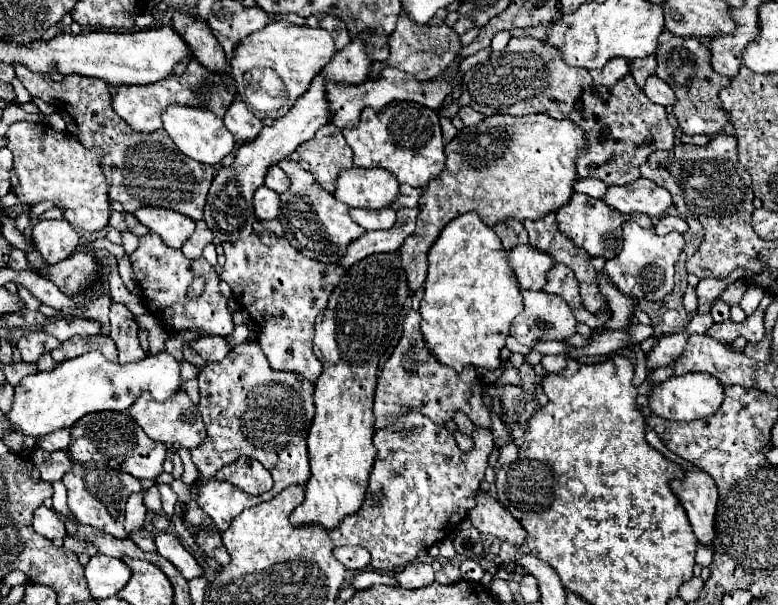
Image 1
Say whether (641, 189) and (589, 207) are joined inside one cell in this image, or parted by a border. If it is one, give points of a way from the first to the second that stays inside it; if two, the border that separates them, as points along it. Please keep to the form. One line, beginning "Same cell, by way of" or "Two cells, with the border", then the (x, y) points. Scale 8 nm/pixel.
Two cells, with the border (602, 199), (610, 208), (614, 208), (618, 212), (623, 212), (624, 214), (642, 213), (651, 217)

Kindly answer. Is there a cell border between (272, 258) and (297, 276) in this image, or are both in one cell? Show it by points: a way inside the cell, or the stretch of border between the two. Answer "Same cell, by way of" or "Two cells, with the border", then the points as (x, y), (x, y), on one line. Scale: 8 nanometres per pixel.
Same cell, by way of (288, 264)

